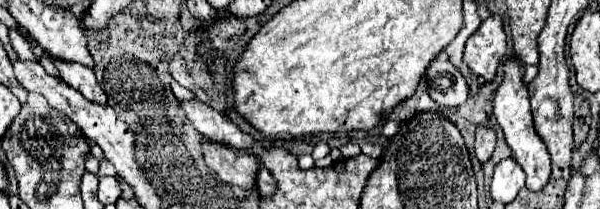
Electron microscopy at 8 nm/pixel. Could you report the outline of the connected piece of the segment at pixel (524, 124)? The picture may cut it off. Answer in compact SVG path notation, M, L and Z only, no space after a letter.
M511 56L505 64L505 78L501 82L501 86L495 92L495 100L493 100L493 114L499 122L499 126L503 128L505 140L513 150L515 160L521 164L523 172L527 174L527 188L529 190L541 190L545 188L545 184L549 182L551 176L551 158L547 152L547 146L543 144L543 140L537 136L535 126L533 126L533 114L531 114L531 106L529 106L529 92L527 92L527 84L523 82L523 64L521 60L517 60L517 56Z

